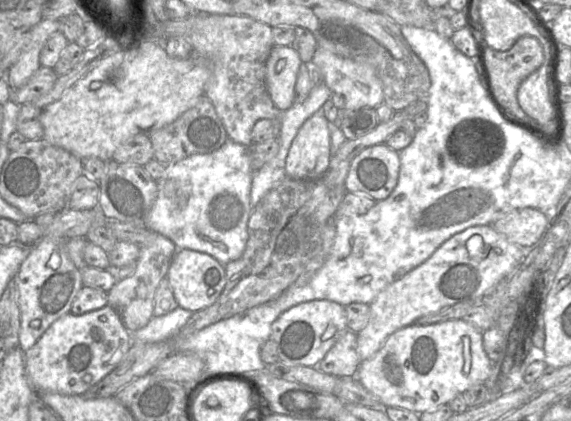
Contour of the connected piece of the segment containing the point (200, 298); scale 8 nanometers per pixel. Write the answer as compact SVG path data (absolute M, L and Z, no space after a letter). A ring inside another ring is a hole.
M178 249L166 275L178 306L195 313L214 304L227 283L225 266L209 254Z

